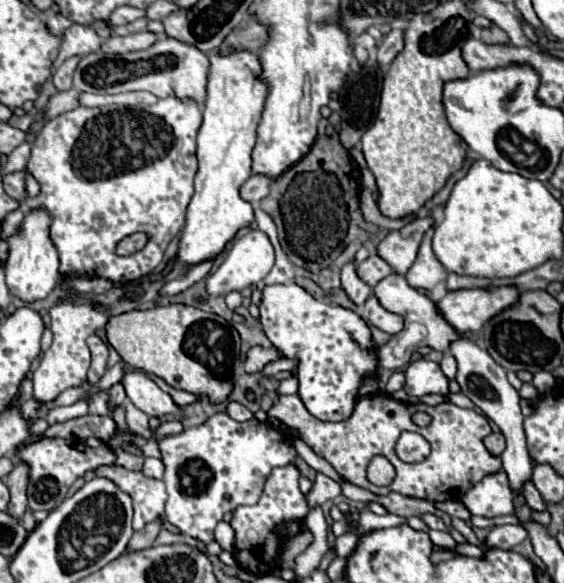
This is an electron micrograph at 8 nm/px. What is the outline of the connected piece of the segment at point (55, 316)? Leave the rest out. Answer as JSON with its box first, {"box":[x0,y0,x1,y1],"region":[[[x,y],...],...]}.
{"box":[34,304,108,402],"region":[[[56,304],[50,308],[50,330],[54,334],[52,346],[44,352],[40,366],[34,372],[34,398],[48,402],[54,400],[60,392],[70,386],[78,386],[86,380],[90,368],[90,350],[86,346],[86,338],[100,330],[108,322],[108,314],[98,312],[90,306],[72,306],[72,304]]]}

